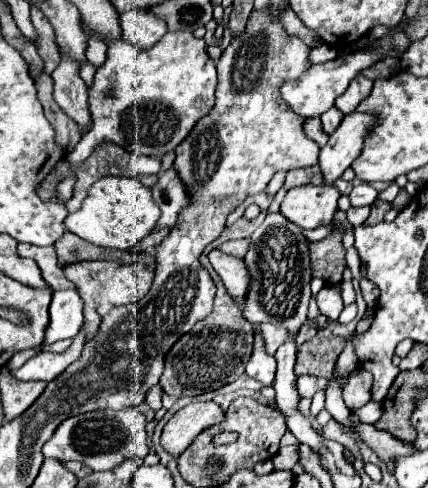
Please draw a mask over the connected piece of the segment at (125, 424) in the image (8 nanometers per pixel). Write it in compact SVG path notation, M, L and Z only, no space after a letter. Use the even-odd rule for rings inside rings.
M130 406L122 410L96 410L80 416L72 416L58 426L58 432L42 448L46 458L56 458L62 462L78 460L92 470L116 468L122 460L144 458L148 454L146 444L146 416L140 406Z

